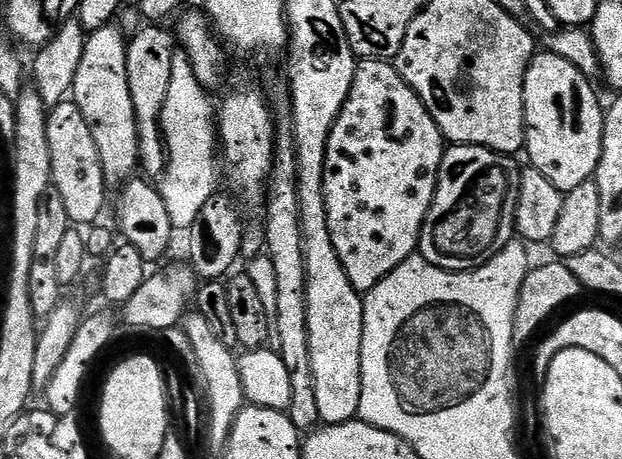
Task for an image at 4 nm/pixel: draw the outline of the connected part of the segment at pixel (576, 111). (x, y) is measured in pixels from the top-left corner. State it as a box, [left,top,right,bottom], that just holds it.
[524,50,605,191]

